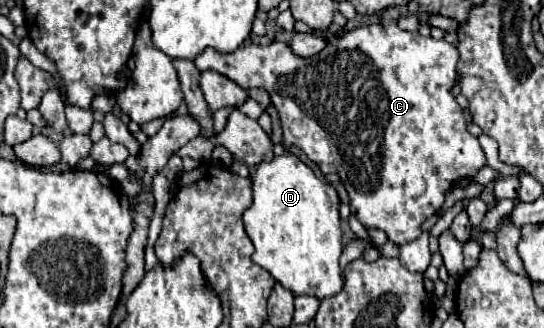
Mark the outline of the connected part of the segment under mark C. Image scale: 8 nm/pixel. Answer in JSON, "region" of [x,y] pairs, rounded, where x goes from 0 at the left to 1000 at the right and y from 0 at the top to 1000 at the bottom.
{"region":[[[684,73],[684,79],[662,79],[654,91],[643,91],[643,98],[636,98],[625,116],[618,110],[618,116],[603,122],[599,146],[588,165],[574,171],[574,177],[551,177],[551,171],[537,165],[529,134],[500,128],[500,134],[489,134],[489,140],[482,140],[482,134],[449,134],[449,140],[434,146],[426,165],[397,165],[397,152],[375,152],[375,165],[368,165],[368,177],[357,183],[357,195],[364,201],[368,220],[397,213],[397,220],[419,232],[423,244],[430,244],[449,274],[460,274],[467,262],[471,268],[485,268],[496,287],[500,317],[507,323],[507,335],[515,348],[518,402],[522,402],[522,445],[529,451],[529,445],[544,439],[548,451],[555,451],[563,463],[563,476],[574,494],[585,500],[585,512],[596,530],[618,524],[625,537],[625,549],[632,555],[636,579],[640,579],[647,652],[673,695],[695,695],[695,701],[710,707],[713,732],[721,732],[732,750],[761,738],[776,713],[776,677],[813,634],[816,598],[820,598],[820,585],[831,573],[831,561],[838,549],[864,543],[882,512],[893,506],[890,457],[882,451],[879,421],[860,402],[853,335],[842,323],[838,299],[831,293],[831,262],[835,262],[835,244],[838,244],[838,189],[842,189],[842,152],[838,152],[838,140],[824,134],[816,116],[813,122],[798,122],[794,110],[776,110],[772,98],[743,98],[728,73],[713,73],[713,79]]]}

